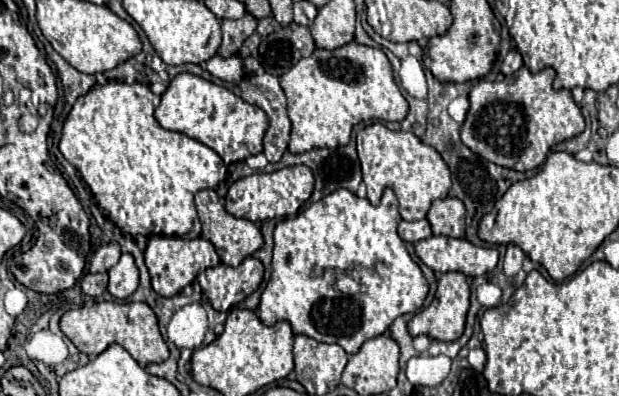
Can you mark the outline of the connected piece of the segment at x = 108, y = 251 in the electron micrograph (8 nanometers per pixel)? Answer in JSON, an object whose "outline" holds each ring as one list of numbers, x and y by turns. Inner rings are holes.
{"outline":[[116,242,104,244,94,252,90,260,90,272,106,272,114,264,118,264,118,260,120,260,120,246]]}

